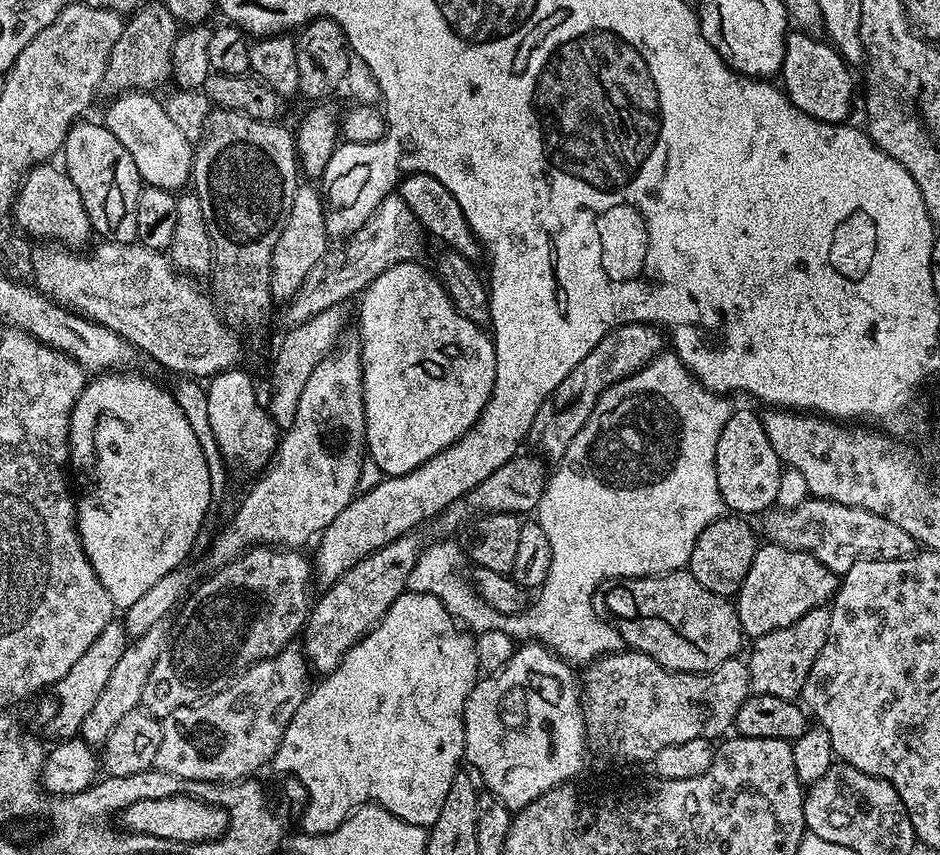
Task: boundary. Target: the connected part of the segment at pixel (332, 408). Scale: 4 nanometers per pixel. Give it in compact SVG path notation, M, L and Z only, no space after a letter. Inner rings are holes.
M355 339L347 340L324 356L314 366L310 378L306 378L294 422L279 437L276 451L263 473L265 476L245 494L232 521L216 536L213 565L228 564L257 546L303 549L303 544L307 540L315 541L357 495L366 463L366 414L360 349ZM332 436L339 437L336 458L330 458L324 449L324 440Z

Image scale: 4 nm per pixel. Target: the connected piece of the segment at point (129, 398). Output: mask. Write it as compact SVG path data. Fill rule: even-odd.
M109 370L103 374L96 374L85 383L84 389L76 397L74 410L70 418L70 434L68 435L68 450L70 453L70 464L74 469L80 471L80 496L75 497L76 502L76 532L82 542L82 550L102 586L106 586L106 594L110 594L113 605L117 609L127 610L154 586L154 582L166 578L175 568L181 567L184 559L192 552L196 539L200 536L200 527L208 516L208 507L214 504L210 488L210 475L206 466L206 457L202 454L202 447L198 446L197 438L187 422L186 414L179 408L175 395L168 392L160 384L139 376L136 370Z

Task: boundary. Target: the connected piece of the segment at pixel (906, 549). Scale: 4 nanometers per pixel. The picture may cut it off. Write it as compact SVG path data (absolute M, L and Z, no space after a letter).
M810 498L802 506L776 508L763 513L764 532L769 541L781 544L783 548L793 548L799 552L809 552L822 566L831 572L843 574L858 562L867 560L901 560L914 556L918 551L916 539L902 526L870 514L854 506L842 506L842 502Z

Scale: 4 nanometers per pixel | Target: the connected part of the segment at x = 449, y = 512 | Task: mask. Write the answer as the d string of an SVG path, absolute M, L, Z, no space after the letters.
M517 454L506 466L498 466L486 482L474 486L462 498L450 502L429 520L423 531L407 532L402 538L374 550L366 558L362 558L342 578L338 578L328 588L319 594L320 601L311 605L308 619L302 629L302 651L308 657L308 663L313 673L327 674L332 672L342 662L344 655L357 644L367 632L375 628L376 623L390 610L390 606L407 589L407 579L414 570L420 554L426 547L426 541L447 541L455 537L460 524L467 520L475 521L485 514L493 512L511 512L513 514L535 513L540 505L546 483L545 461L539 455L524 456Z

